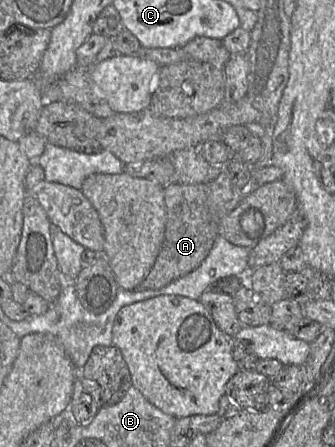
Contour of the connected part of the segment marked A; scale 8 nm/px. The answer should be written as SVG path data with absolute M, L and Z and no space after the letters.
M225 166L212 181L193 185L171 183L164 188L165 236L151 271L138 288L141 290L161 289L195 270L207 257L219 235L221 219L241 202L246 192L232 184Z

